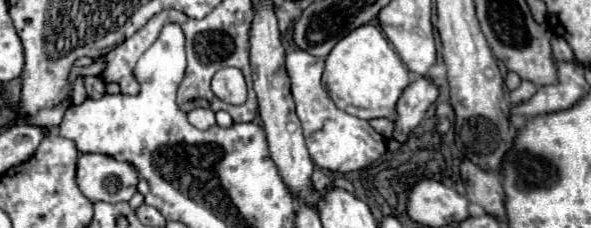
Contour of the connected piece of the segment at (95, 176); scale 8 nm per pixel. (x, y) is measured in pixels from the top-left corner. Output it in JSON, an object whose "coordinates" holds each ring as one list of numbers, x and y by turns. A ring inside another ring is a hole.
{"coordinates":[[81,154,77,186,91,202,127,202,137,192,137,170,105,154]]}

